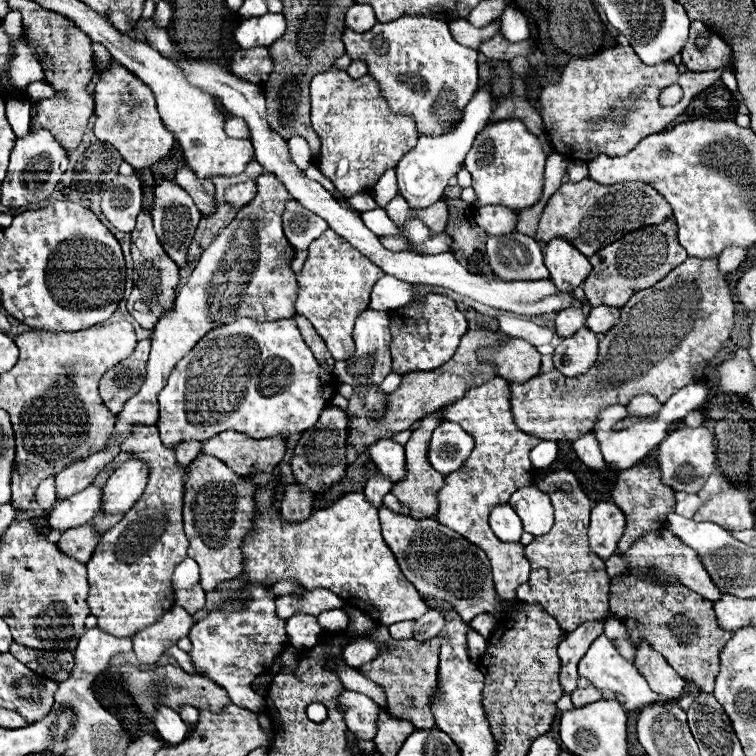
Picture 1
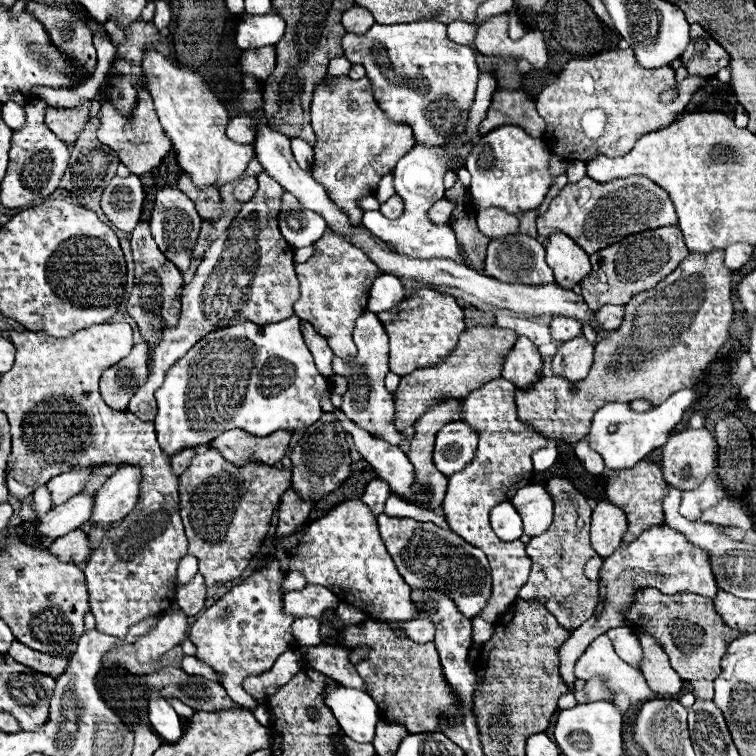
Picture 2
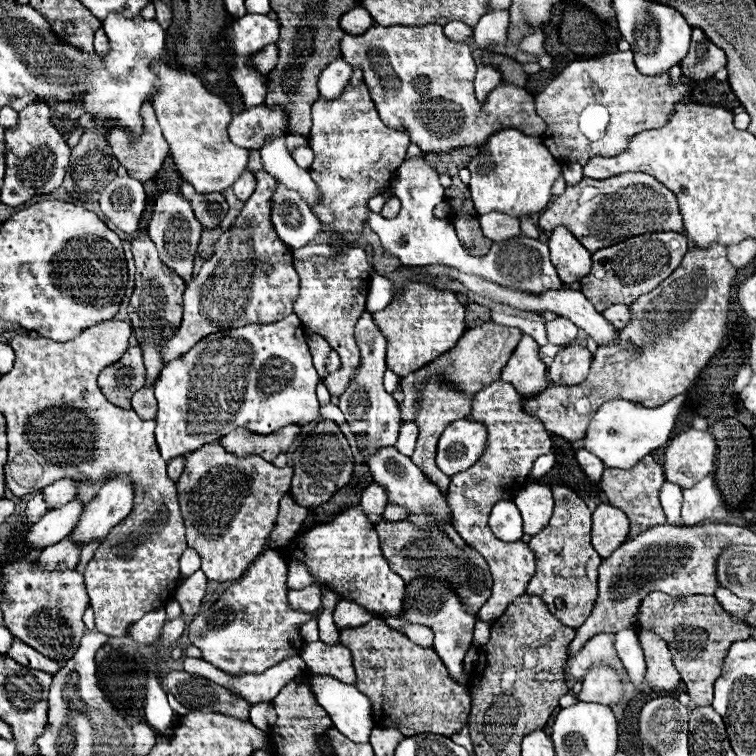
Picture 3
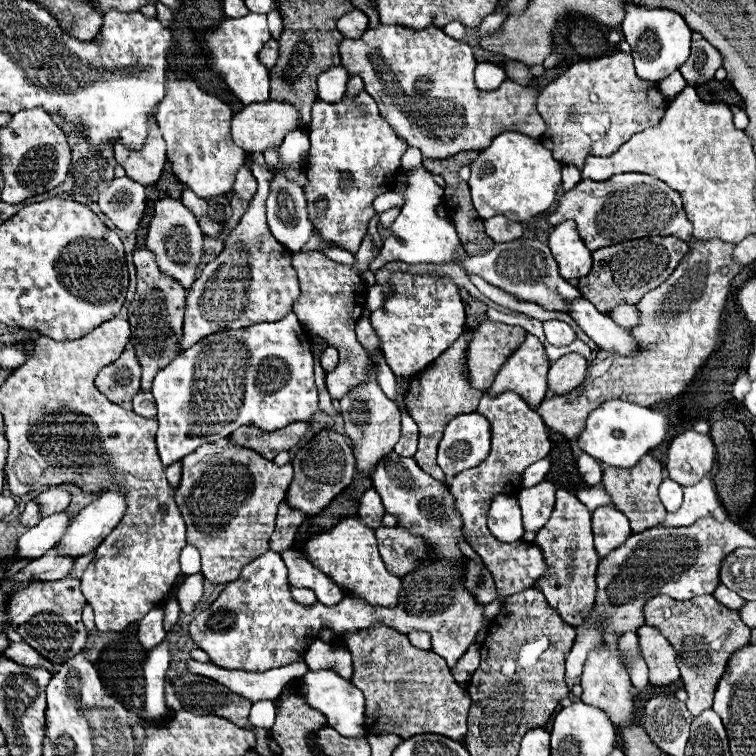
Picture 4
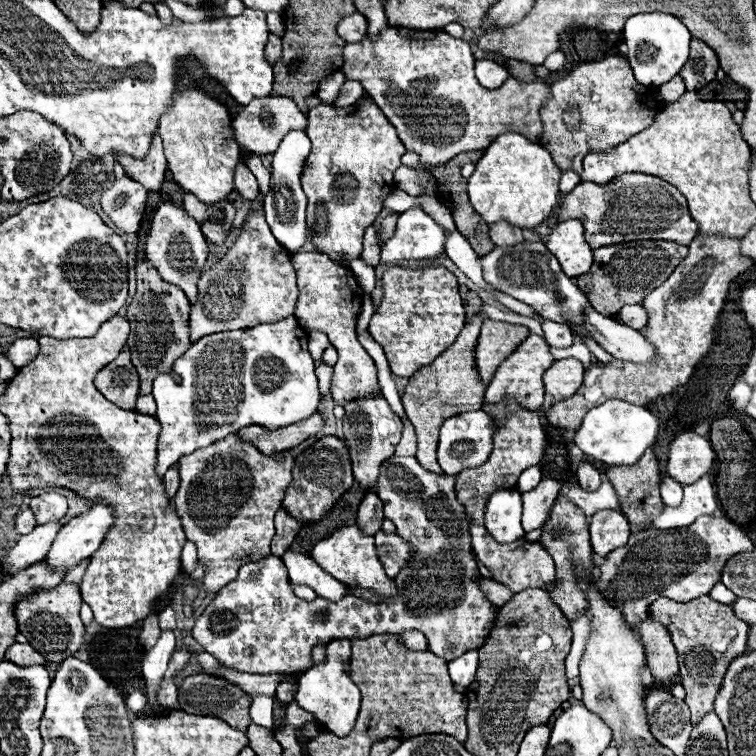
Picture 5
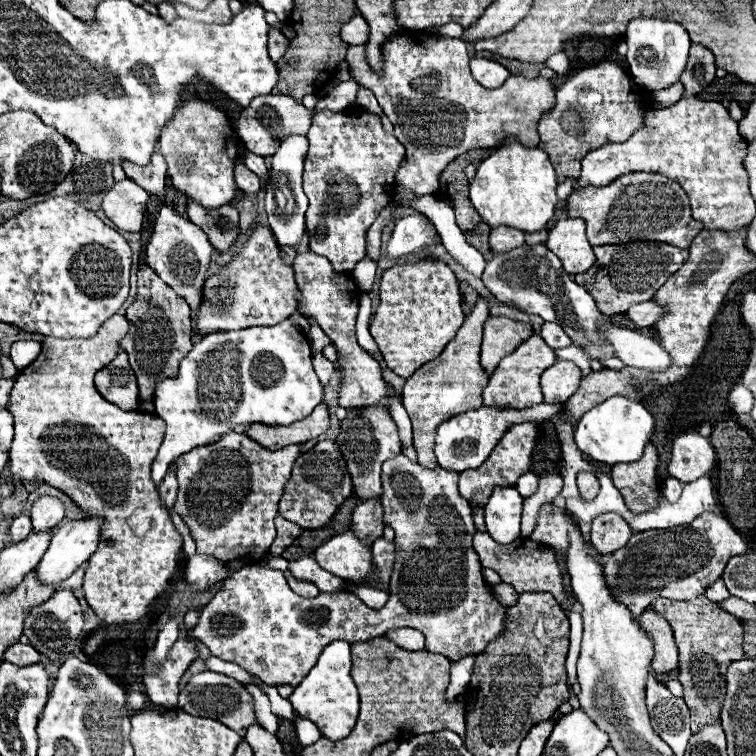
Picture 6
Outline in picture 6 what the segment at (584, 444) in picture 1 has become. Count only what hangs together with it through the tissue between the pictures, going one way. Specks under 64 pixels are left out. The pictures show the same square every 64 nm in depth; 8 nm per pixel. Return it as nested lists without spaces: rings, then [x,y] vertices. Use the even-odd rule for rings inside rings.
[[[580,472],[578,476],[578,490],[580,490],[580,496],[584,500],[594,500],[594,496],[598,494],[598,480],[592,472]]]

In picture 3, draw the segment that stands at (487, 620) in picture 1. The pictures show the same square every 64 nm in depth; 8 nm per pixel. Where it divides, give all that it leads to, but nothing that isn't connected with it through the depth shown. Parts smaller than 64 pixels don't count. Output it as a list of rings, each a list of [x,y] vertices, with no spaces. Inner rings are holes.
[[[478,622],[476,628],[474,628],[474,646],[482,646],[488,642],[488,636],[490,636],[490,624],[486,622]]]

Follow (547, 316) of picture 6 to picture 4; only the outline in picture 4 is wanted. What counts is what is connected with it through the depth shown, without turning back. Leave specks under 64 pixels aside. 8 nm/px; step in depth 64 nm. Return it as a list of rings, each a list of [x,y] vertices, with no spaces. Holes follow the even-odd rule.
[[[520,238],[508,244],[496,244],[488,254],[470,256],[468,260],[464,260],[464,266],[470,272],[478,272],[478,276],[482,276],[486,282],[502,288],[514,298],[522,302],[534,302],[550,312],[568,312],[570,300],[580,298],[578,288],[560,276],[558,264],[550,254],[550,248],[540,240]]]

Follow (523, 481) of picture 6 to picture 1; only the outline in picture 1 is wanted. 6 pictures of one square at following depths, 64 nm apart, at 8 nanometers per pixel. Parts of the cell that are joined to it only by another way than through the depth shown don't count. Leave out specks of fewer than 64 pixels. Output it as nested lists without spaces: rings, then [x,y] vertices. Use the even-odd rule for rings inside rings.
[[[542,440],[542,442],[530,452],[530,460],[532,460],[532,464],[534,464],[536,470],[542,470],[542,468],[548,468],[548,466],[556,460],[556,454],[558,454],[556,442]]]

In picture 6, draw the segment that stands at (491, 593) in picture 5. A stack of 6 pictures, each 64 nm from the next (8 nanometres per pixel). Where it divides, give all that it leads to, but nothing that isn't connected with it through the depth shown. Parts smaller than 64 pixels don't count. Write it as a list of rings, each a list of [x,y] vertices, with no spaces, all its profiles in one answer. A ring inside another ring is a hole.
[[[502,582],[502,584],[492,586],[492,590],[494,590],[494,596],[500,600],[500,604],[504,606],[514,606],[518,602],[518,592],[510,584]]]

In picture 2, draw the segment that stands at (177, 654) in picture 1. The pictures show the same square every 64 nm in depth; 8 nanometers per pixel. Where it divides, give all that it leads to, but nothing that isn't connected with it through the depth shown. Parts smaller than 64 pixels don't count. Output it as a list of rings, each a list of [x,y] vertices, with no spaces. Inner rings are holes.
[[[184,656],[184,658],[182,658],[182,670],[188,672],[188,674],[198,674],[198,676],[204,676],[204,678],[208,678],[208,680],[220,682],[220,674],[214,672],[208,664],[200,662],[200,660],[194,658],[194,656]]]

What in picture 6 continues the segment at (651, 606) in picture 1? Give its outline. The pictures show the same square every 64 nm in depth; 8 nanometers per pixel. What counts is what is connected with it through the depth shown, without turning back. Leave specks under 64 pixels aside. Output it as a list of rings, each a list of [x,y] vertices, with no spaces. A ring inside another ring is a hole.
[[[704,596],[686,602],[674,602],[666,598],[658,598],[652,608],[660,612],[672,626],[674,638],[680,650],[678,664],[678,680],[684,688],[684,702],[690,708],[692,718],[692,734],[696,734],[706,724],[720,722],[720,706],[724,702],[726,692],[726,670],[728,664],[742,660],[742,624],[732,614],[718,608],[718,604],[710,602]]]

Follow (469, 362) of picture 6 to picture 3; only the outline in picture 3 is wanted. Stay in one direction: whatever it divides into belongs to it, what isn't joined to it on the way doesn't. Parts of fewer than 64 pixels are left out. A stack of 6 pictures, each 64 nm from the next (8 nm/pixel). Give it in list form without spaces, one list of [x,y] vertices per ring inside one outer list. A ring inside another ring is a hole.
[[[432,378],[424,384],[418,384],[418,406],[420,410],[416,412],[416,424],[420,428],[420,436],[418,436],[418,442],[416,442],[416,450],[412,454],[412,462],[442,490],[446,492],[448,490],[448,484],[450,484],[450,478],[438,470],[436,466],[436,444],[438,444],[438,438],[440,434],[444,432],[444,428],[452,422],[452,420],[458,420],[458,418],[464,418],[470,414],[472,410],[472,402],[474,402],[474,396],[472,394],[464,394],[460,390],[456,390],[454,386],[450,386],[448,382],[444,380],[438,380],[438,378]]]

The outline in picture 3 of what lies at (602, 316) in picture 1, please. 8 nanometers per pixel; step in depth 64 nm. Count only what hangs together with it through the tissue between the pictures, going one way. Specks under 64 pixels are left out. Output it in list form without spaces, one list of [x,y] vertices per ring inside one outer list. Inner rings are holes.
[[[612,304],[610,308],[604,310],[604,316],[606,316],[606,320],[610,320],[612,324],[616,324],[616,328],[624,328],[624,326],[632,320],[630,308],[628,308],[626,304]]]

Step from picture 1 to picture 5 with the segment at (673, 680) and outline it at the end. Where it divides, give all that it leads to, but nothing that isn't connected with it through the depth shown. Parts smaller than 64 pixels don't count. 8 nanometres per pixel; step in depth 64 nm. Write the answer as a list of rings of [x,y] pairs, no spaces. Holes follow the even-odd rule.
[[[646,618],[644,624],[638,626],[638,634],[644,640],[646,656],[648,656],[648,668],[652,670],[652,676],[656,680],[666,680],[678,674],[678,660],[676,660],[676,648],[672,644],[668,628],[664,624]]]

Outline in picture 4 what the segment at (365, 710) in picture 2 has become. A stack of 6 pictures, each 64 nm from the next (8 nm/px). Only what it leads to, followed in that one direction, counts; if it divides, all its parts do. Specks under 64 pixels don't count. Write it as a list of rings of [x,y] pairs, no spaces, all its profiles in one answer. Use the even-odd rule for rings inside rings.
[[[308,670],[300,678],[302,696],[308,700],[308,706],[322,712],[326,716],[328,728],[334,728],[340,736],[352,738],[364,734],[364,696],[362,692],[346,678],[342,678],[336,670]]]

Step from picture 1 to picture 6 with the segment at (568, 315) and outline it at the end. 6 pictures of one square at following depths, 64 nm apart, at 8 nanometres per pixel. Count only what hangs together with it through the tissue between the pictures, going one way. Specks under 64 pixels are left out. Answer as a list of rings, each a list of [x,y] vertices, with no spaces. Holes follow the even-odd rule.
[[[544,322],[542,324],[542,330],[540,330],[540,336],[544,338],[544,342],[552,348],[552,350],[558,350],[558,348],[566,348],[570,346],[570,338],[564,334],[564,330],[554,324],[554,322]]]

